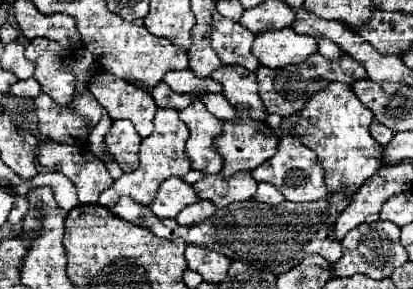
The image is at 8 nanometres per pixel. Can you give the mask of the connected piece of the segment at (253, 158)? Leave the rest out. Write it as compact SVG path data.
M240 112L240 124L224 122L224 132L218 138L218 152L224 156L224 176L232 176L240 168L254 170L268 160L278 146L274 136L266 136L266 124L256 124Z

